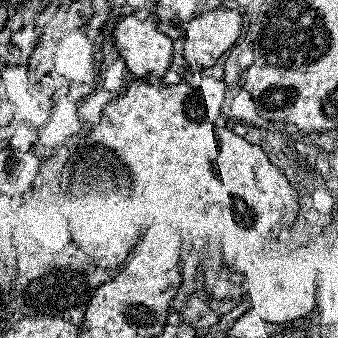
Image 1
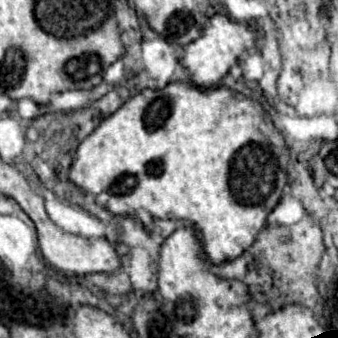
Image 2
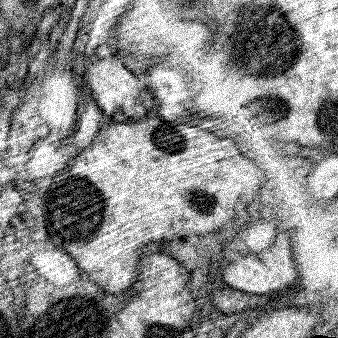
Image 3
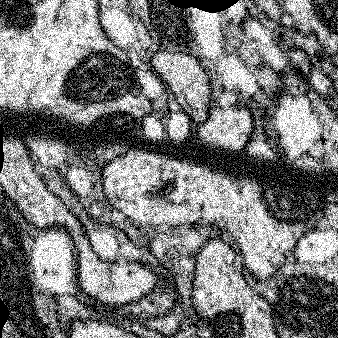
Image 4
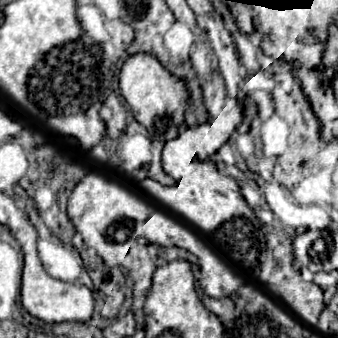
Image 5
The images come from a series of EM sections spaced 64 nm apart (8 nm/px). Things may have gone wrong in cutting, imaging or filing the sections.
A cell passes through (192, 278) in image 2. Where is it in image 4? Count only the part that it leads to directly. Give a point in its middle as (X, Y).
(244, 327)

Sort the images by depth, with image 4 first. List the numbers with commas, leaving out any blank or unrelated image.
4, 3, 1, 5, 2

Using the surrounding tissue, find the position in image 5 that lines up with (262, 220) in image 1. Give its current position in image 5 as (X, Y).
(96, 235)

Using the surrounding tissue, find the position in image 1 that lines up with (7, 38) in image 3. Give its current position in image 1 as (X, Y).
(23, 2)

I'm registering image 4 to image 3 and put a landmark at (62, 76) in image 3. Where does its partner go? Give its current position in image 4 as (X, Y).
(293, 97)

